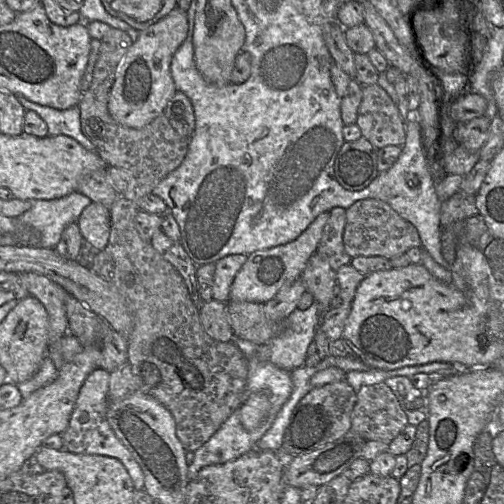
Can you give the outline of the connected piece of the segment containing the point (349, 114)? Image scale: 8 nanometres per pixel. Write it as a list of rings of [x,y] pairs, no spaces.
[[[332,63],[330,67],[330,74],[340,101],[343,124],[356,124],[358,109],[362,100],[362,85],[355,78],[351,78],[342,71],[335,63]]]

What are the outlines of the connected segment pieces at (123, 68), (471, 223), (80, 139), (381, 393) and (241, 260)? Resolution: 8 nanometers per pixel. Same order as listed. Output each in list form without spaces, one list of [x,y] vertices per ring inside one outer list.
[[[176,6],[167,16],[139,31],[137,40],[129,47],[116,72],[110,90],[108,111],[119,124],[139,129],[164,112],[176,92],[170,72],[171,60],[185,40],[187,29],[187,12]]]
[[[480,214],[444,227],[441,233],[441,253],[451,266],[456,260],[456,248],[459,243],[468,243],[483,251],[494,239]]]
[[[17,96],[19,102],[28,110],[36,112],[47,124],[48,135],[67,135],[89,151],[95,151],[95,146],[81,130],[80,110],[78,105],[59,110],[34,103],[23,96]]]
[[[384,382],[364,386],[357,393],[350,430],[365,441],[389,445],[408,424],[406,413]]]
[[[233,254],[225,256],[215,264],[212,286],[212,298],[227,303],[230,300],[230,289],[233,280],[247,260],[247,255]]]

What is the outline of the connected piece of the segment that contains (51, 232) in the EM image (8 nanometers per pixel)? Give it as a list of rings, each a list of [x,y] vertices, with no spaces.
[[[73,191],[57,199],[30,201],[32,201],[31,208],[17,218],[38,234],[39,243],[36,246],[41,248],[54,248],[58,244],[64,229],[69,224],[77,222],[83,209],[91,203],[91,200],[79,191]]]

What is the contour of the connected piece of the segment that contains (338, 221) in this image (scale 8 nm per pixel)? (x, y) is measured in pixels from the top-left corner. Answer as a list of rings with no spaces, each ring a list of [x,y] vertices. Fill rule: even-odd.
[[[334,207],[329,211],[329,218],[323,228],[323,233],[316,252],[324,258],[330,267],[337,271],[341,266],[349,264],[351,257],[343,244],[343,232],[346,223],[346,209]]]

